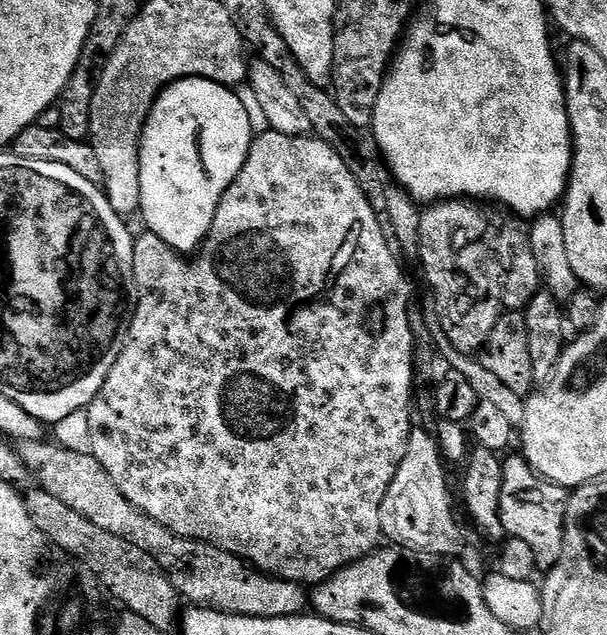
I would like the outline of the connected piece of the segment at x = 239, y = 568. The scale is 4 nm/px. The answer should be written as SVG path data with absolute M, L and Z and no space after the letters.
M36 439L35 441L20 440L16 444L17 454L25 462L26 468L41 482L38 483L40 490L51 493L51 497L59 497L59 501L63 501L67 509L75 509L75 513L87 517L87 521L99 525L99 529L107 529L107 533L115 533L115 537L123 537L123 541L131 541L131 545L139 545L143 553L155 557L155 561L164 569L178 595L184 597L190 604L204 605L215 611L226 611L228 615L246 615L264 619L300 615L310 606L310 596L302 584L258 571L252 563L247 563L239 556L210 543L171 533L171 529L167 529L159 521L147 517L147 513L131 505L131 501L127 501L127 497L123 497L123 493L119 491L119 485L111 481L111 473L107 473L107 469L103 469L103 465L99 465L97 458L88 450L72 451L69 448L72 446L62 445L60 442L57 442L58 444L49 442L45 439Z

